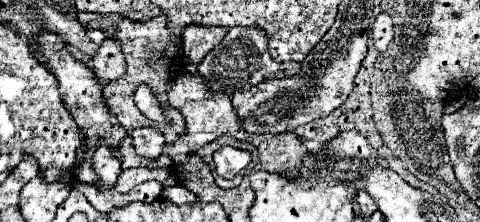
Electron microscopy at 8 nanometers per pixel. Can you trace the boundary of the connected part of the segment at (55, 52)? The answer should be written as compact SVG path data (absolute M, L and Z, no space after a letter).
M41 32L41 38L35 44L35 52L41 54L41 62L55 74L55 78L59 80L59 90L61 90L61 100L65 104L65 108L71 112L71 116L75 118L77 126L85 132L87 136L87 142L89 142L89 152L85 156L85 162L73 170L75 178L81 180L81 182L95 182L95 172L91 168L91 156L93 156L93 150L97 148L97 138L105 138L107 144L111 148L117 148L121 138L127 136L127 132L117 124L117 120L111 118L111 114L107 112L107 106L103 104L103 96L101 96L101 86L99 86L99 80L93 76L91 68L87 68L83 62L75 60L71 56L71 52L65 48L63 40L59 40L59 36L51 36L51 32Z

